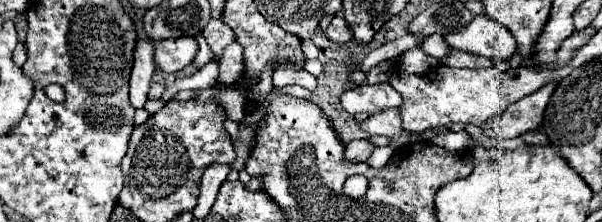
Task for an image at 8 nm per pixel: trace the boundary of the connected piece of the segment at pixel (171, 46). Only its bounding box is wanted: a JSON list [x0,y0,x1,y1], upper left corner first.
[156,38,198,72]

